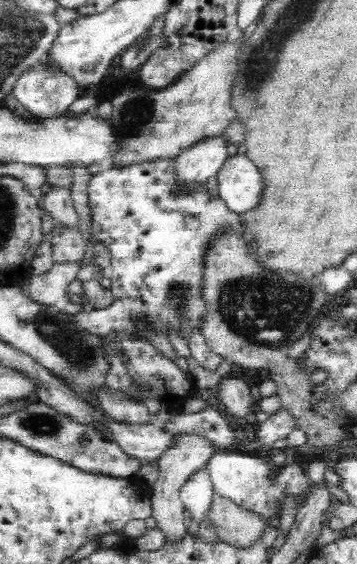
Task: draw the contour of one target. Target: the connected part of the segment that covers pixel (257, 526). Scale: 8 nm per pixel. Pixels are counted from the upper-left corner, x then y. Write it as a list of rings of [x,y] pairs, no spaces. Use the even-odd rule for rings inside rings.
[[[214,493],[207,518],[217,531],[221,542],[247,548],[263,534],[266,524],[255,513],[242,511],[221,495]]]

